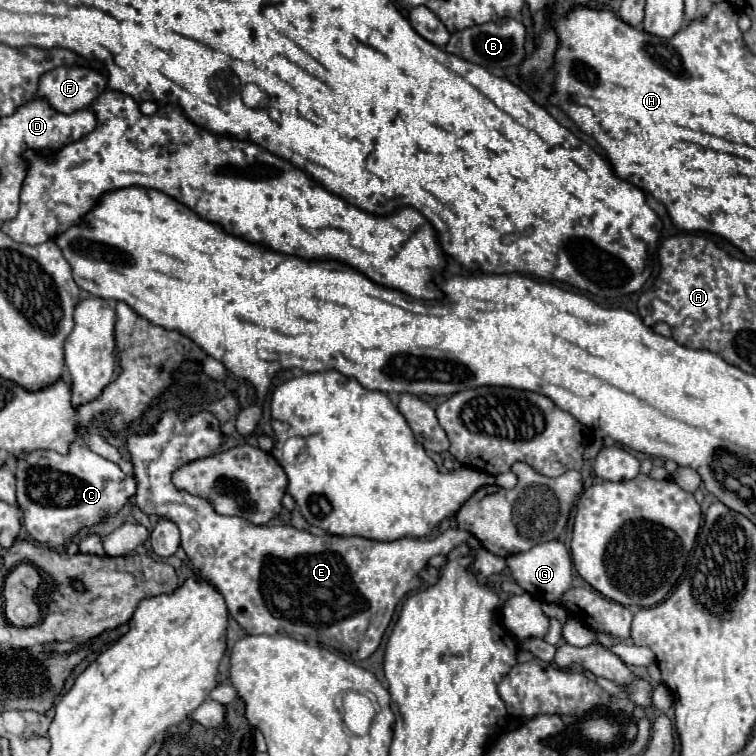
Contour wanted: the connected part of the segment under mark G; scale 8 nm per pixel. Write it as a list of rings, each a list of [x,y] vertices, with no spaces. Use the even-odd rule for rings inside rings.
[[[546,541],[546,543],[540,543],[538,547],[532,547],[526,553],[510,555],[506,559],[506,563],[508,563],[508,569],[512,571],[512,577],[516,579],[516,583],[526,593],[540,595],[536,599],[540,599],[542,603],[558,603],[572,585],[572,559],[570,559],[568,549],[564,547],[564,543],[560,543],[560,541]]]

